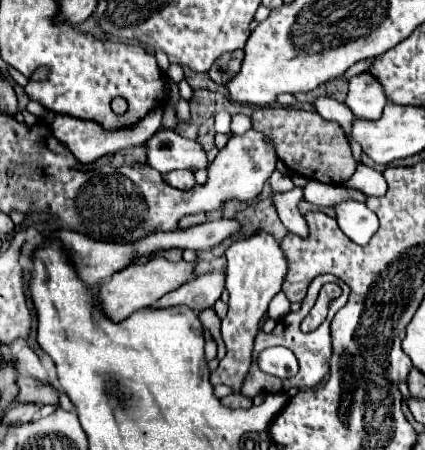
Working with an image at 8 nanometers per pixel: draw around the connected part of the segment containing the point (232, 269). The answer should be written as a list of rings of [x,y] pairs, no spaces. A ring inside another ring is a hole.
[[[259,230],[253,236],[235,240],[227,250],[227,292],[229,292],[229,312],[225,320],[221,322],[221,334],[227,346],[227,356],[219,362],[217,370],[211,372],[211,384],[225,384],[231,386],[235,392],[241,390],[245,372],[251,364],[251,352],[253,352],[253,340],[259,332],[259,324],[267,312],[267,306],[271,298],[281,292],[281,284],[287,274],[287,258],[279,246],[279,242],[273,238],[273,234]]]

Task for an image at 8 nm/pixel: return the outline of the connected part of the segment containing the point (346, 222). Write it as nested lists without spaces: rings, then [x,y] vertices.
[[[343,202],[335,206],[339,228],[355,244],[367,244],[375,234],[375,214],[361,202]]]

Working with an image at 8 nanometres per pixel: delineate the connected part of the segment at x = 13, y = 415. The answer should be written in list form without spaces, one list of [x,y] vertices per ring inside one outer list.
[[[17,404],[17,406],[13,406],[13,410],[9,410],[5,414],[5,420],[1,424],[7,424],[9,426],[9,424],[29,422],[29,420],[33,420],[33,416],[35,416],[35,412],[39,408],[41,408],[39,404]]]

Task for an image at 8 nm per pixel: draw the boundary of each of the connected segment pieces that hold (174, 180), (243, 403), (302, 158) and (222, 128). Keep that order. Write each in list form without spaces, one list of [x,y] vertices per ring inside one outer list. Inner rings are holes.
[[[169,172],[163,176],[163,180],[179,190],[191,190],[195,186],[195,178],[191,172]]]
[[[229,394],[221,400],[221,404],[225,404],[227,408],[251,408],[253,406],[251,398],[247,398],[243,394]]]
[[[259,108],[251,116],[253,128],[271,136],[277,156],[287,164],[287,168],[295,170],[297,174],[319,180],[323,184],[341,184],[349,180],[357,168],[357,162],[351,154],[349,142],[345,132],[337,122],[329,122],[321,118],[317,112],[293,110],[293,108]]]
[[[221,110],[215,114],[215,130],[217,132],[229,132],[229,122],[231,122],[231,114],[227,110]]]

